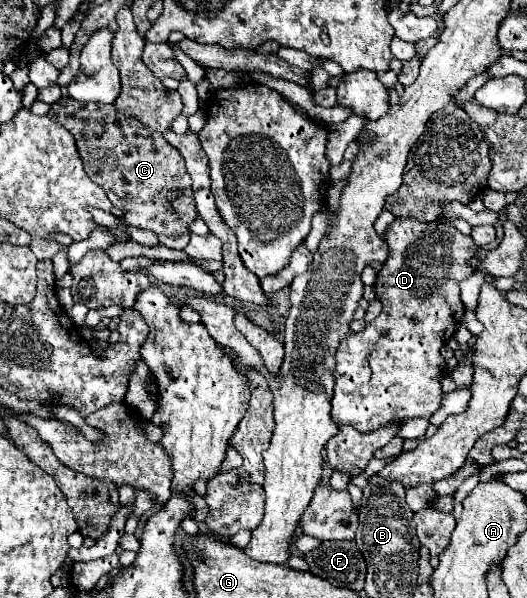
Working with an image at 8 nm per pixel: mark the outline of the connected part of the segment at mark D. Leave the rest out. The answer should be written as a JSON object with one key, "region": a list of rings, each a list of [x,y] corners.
{"region":[[[411,217],[395,219],[385,231],[385,243],[389,247],[389,257],[375,281],[375,293],[383,303],[383,311],[361,333],[349,333],[349,337],[341,339],[335,353],[331,417],[337,421],[337,425],[353,425],[363,433],[379,429],[395,419],[431,417],[439,409],[443,395],[439,373],[445,365],[439,349],[449,341],[449,337],[453,337],[455,327],[465,313],[459,283],[473,275],[469,261],[479,253],[475,241],[459,233],[451,223],[423,223]]]}

